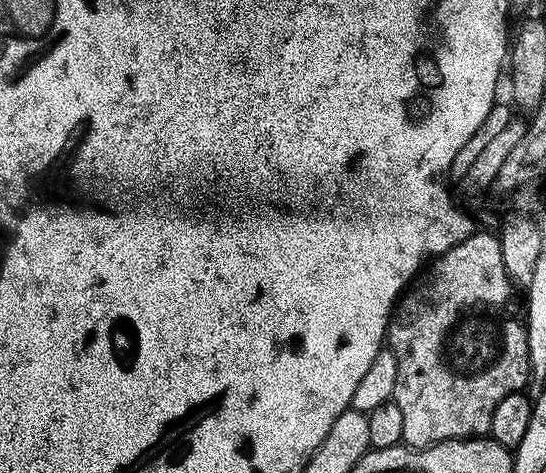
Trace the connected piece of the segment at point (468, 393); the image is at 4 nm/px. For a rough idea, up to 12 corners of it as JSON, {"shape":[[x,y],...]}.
{"shape":[[458,249],[386,327],[402,442],[489,435],[530,381],[516,288],[458,310]]}

